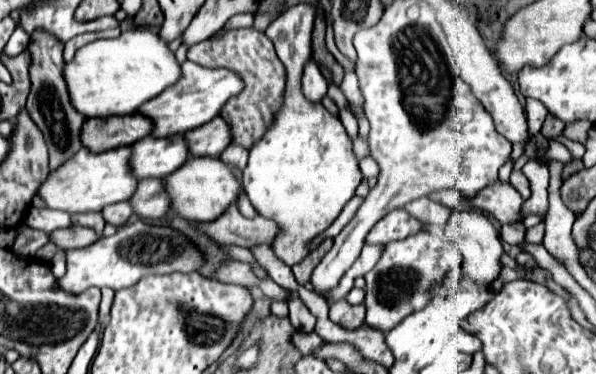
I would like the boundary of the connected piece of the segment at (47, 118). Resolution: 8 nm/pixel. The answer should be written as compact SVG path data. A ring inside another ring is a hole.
M35 30L31 34L29 48L31 52L31 92L27 98L27 110L33 118L33 122L43 132L47 146L49 146L49 168L55 170L61 162L67 162L71 156L79 152L83 146L79 140L81 124L85 122L85 116L81 116L77 110L73 110L67 94L67 86L63 80L63 42L57 42L53 34L45 34L45 30Z

